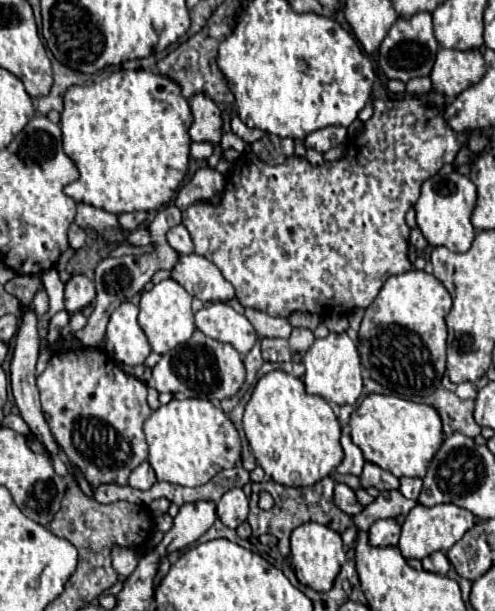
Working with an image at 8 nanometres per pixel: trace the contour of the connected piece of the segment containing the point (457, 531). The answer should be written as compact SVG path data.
M439 504L439 506L433 506L433 508L425 508L425 506L415 506L403 526L401 526L401 540L399 540L399 550L403 554L403 558L425 558L437 550L449 550L455 542L459 542L463 538L463 534L473 528L475 524L475 516L465 510L465 508L459 508L455 504Z

